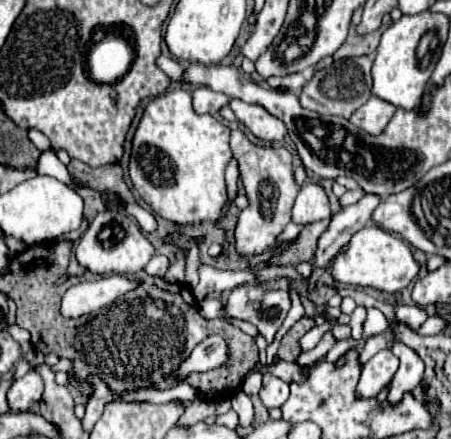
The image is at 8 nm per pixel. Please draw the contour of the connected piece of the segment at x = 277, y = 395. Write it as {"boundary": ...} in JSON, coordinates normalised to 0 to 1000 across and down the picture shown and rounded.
{"boundary":[[[585,850],[585,863],[581,863],[581,886],[576,886],[576,909],[581,918],[599,932],[599,927],[621,927],[634,904],[643,900],[643,886],[639,886],[639,872],[630,872],[625,863],[599,854],[599,850]]]}

